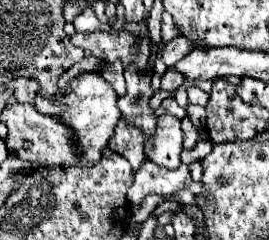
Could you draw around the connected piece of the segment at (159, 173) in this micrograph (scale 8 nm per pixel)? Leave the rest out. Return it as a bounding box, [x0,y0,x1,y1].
[127,160,193,206]

